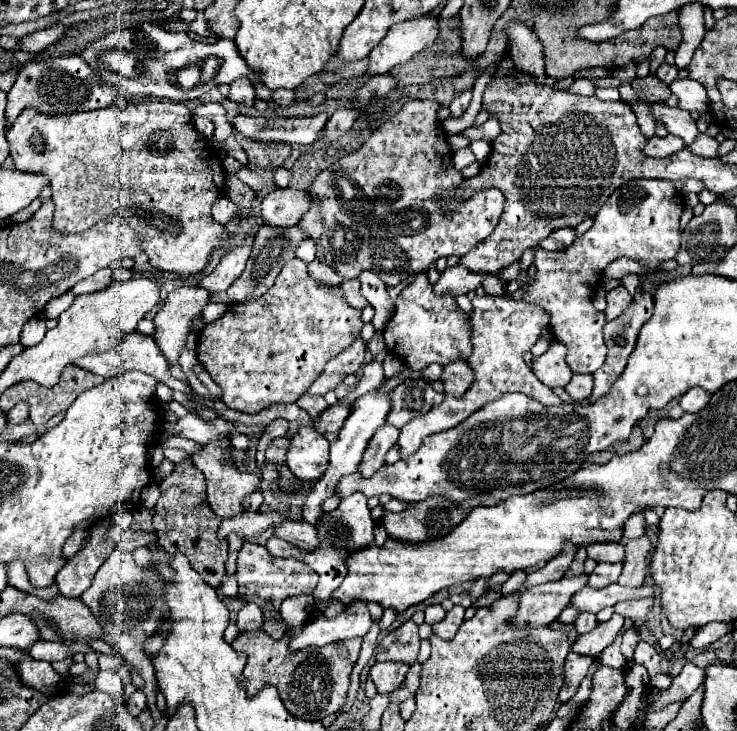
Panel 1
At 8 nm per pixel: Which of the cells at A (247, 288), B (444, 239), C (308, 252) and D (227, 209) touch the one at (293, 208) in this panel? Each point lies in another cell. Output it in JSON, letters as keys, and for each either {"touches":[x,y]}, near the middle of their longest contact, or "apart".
{"A":{"touches":[279,226]},"B":{"touches":[309,206]},"C":"apart","D":"apart"}

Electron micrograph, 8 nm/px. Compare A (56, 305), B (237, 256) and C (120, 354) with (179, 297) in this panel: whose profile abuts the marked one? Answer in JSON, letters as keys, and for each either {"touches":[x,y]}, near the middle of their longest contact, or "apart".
{"A":"apart","B":{"touches":[204,289]},"C":{"touches":[167,362]}}

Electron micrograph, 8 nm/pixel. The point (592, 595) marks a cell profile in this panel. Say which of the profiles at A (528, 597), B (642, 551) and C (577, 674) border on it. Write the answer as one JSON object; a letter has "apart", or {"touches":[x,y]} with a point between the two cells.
{"A":{"touches":[576,593]},"B":{"touches":[629,586]},"C":"apart"}

